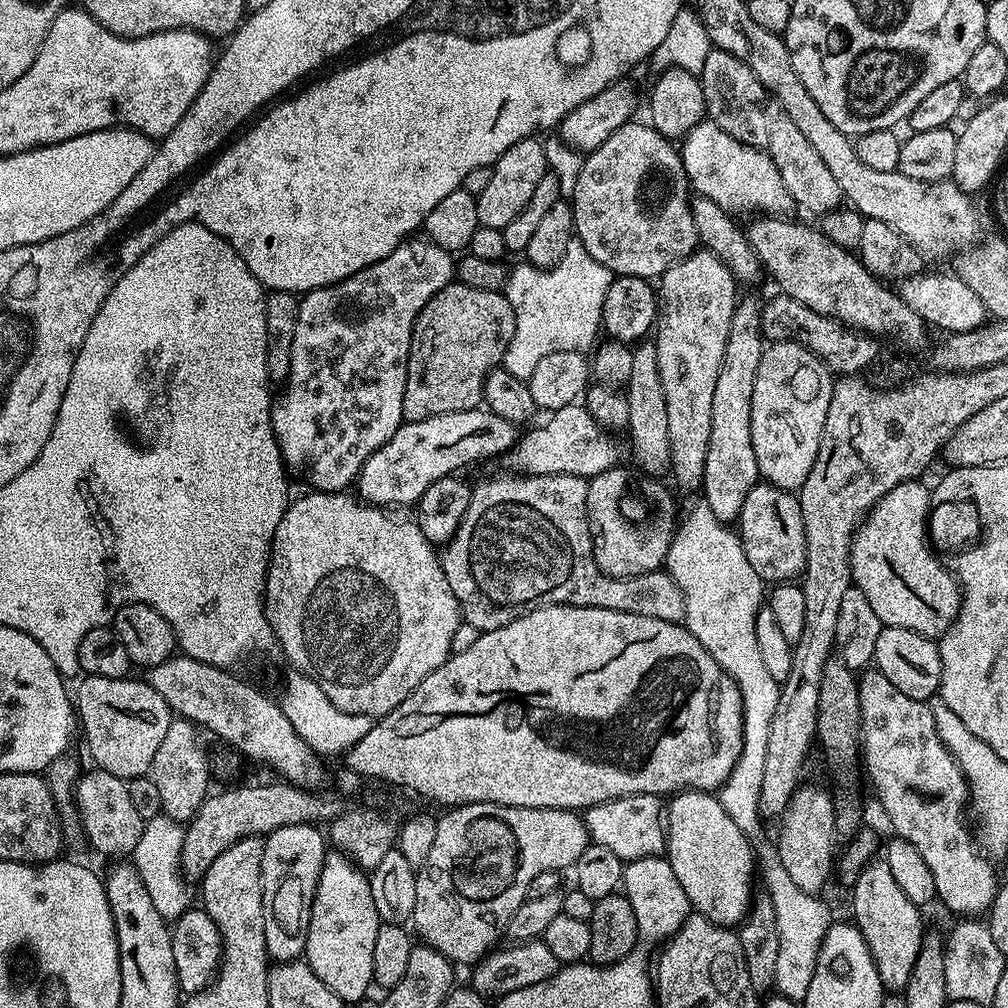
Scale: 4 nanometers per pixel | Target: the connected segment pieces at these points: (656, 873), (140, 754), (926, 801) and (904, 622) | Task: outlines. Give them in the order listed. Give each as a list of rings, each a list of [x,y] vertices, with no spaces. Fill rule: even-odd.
[[[663,855],[627,861],[624,865],[622,892],[633,907],[639,939],[643,943],[659,945],[667,941],[689,918],[690,905],[686,898],[686,890],[682,890],[678,874],[674,874],[670,862]]]
[[[85,675],[79,681],[76,692],[74,688],[74,711],[78,717],[79,727],[84,728],[84,740],[88,743],[88,752],[97,769],[102,772],[114,774],[119,780],[125,782],[135,776],[149,775],[151,762],[166,730],[174,719],[174,713],[168,704],[148,685],[147,679],[132,680],[133,678],[102,678],[101,676]]]
[[[864,670],[858,676],[858,702],[860,703],[860,736],[862,737],[862,768],[868,771],[868,780],[872,783],[872,788],[876,791],[876,796],[880,799],[880,804],[884,807],[884,812],[888,815],[888,820],[892,823],[892,828],[899,839],[910,842],[910,846],[914,846],[914,850],[918,850],[918,854],[922,854],[923,861],[930,868],[930,874],[934,876],[934,886],[936,887],[936,900],[944,903],[952,912],[957,912],[960,918],[980,918],[987,913],[988,908],[992,904],[992,899],[996,893],[998,877],[992,867],[994,867],[991,859],[985,858],[978,851],[977,841],[974,839],[973,833],[964,825],[964,812],[966,816],[966,805],[969,803],[968,783],[962,774],[962,770],[958,766],[958,762],[946,750],[946,746],[942,742],[942,738],[938,738],[938,730],[934,726],[934,714],[931,707],[925,701],[915,700],[914,698],[906,698],[906,694],[902,694],[902,690],[898,690],[898,686],[894,686],[890,682],[890,678],[886,678],[886,674],[875,670]]]
[[[914,479],[894,486],[860,521],[850,546],[852,583],[866,594],[881,625],[939,638],[960,609],[960,585],[928,545],[930,503],[928,488],[920,483]]]

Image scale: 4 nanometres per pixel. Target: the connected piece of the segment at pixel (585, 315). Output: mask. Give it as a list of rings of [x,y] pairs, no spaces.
[[[575,238],[553,268],[533,268],[527,262],[513,267],[502,289],[516,319],[514,338],[510,338],[510,346],[502,361],[503,368],[514,374],[514,378],[527,382],[534,374],[534,366],[538,366],[546,354],[587,353],[597,343],[596,335],[601,335],[602,302],[606,302],[606,290],[613,279],[613,273]]]

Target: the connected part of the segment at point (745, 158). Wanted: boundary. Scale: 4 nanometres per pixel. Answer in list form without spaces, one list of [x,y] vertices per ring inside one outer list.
[[[702,119],[690,128],[678,151],[691,191],[710,198],[710,202],[722,206],[729,214],[784,214],[793,207],[786,186],[782,186],[782,174],[778,174],[778,166],[774,166],[767,151],[738,142],[738,138],[726,134],[712,120]]]

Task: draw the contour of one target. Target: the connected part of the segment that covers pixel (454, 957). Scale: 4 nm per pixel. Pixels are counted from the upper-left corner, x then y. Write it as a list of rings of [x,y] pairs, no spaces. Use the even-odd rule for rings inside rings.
[[[462,804],[449,807],[445,812],[448,813],[444,817],[441,815],[436,821],[438,831],[434,833],[430,855],[426,857],[426,862],[418,869],[416,874],[418,895],[414,898],[414,914],[410,924],[415,935],[423,943],[429,944],[434,950],[438,950],[438,954],[442,954],[447,960],[452,961],[453,965],[469,964],[469,966],[472,966],[489,955],[490,950],[495,949],[492,947],[499,942],[500,935],[502,937],[505,935],[510,918],[516,913],[518,906],[522,906],[524,901],[528,899],[530,882],[534,882],[534,878],[538,878],[538,874],[543,872],[560,872],[565,870],[564,868],[571,869],[575,865],[576,859],[582,854],[582,850],[588,848],[590,837],[584,825],[583,815],[579,811],[567,808],[519,808],[505,804]]]

